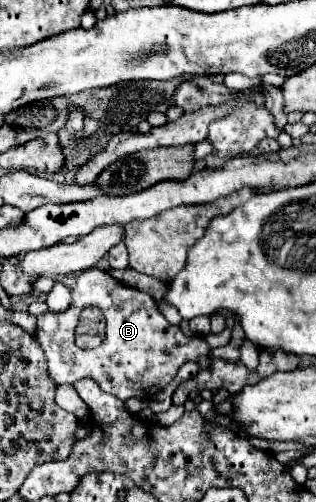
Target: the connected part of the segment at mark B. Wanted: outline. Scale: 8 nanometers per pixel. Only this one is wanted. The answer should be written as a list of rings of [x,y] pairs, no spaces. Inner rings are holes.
[[[102,268],[84,270],[78,276],[68,310],[38,316],[36,338],[48,358],[50,378],[54,378],[56,384],[74,384],[76,380],[90,378],[104,392],[110,392],[124,402],[128,398],[152,398],[170,384],[184,362],[196,362],[200,356],[210,354],[210,346],[204,336],[186,336],[178,326],[172,326],[162,316],[152,296],[138,288],[124,286]],[[86,306],[96,306],[106,316],[106,338],[92,350],[82,350],[74,344],[78,316]]]

